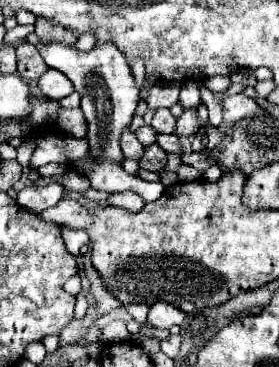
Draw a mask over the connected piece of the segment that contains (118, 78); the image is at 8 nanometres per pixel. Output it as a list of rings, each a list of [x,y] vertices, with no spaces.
[[[112,42],[96,44],[90,52],[80,52],[76,46],[64,44],[40,44],[38,46],[44,62],[50,68],[60,70],[68,80],[72,80],[76,92],[82,96],[80,108],[88,120],[86,140],[90,144],[90,152],[96,158],[112,158],[120,162],[124,158],[120,150],[120,134],[126,126],[130,126],[134,110],[140,102],[140,92],[136,86],[136,78],[128,66],[128,60]]]

